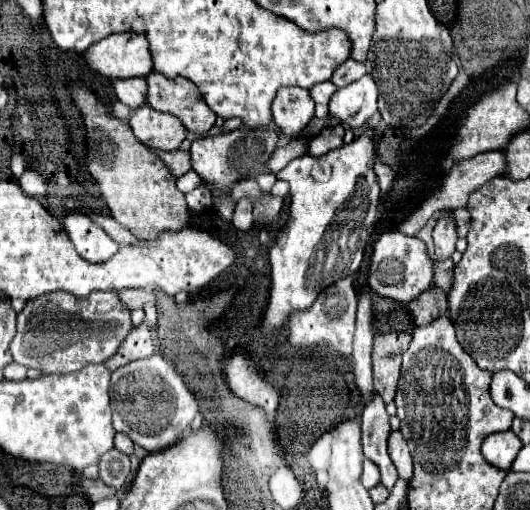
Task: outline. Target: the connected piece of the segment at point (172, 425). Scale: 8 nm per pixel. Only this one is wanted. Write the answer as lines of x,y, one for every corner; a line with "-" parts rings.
153,354
143,360
129,362
111,374
111,408
113,426
117,432
125,432
135,444
147,452
159,452
175,444
187,434
189,424
199,412
195,396
185,386
171,362

